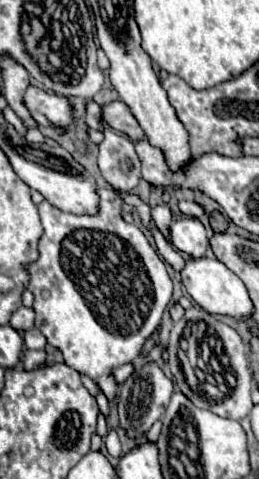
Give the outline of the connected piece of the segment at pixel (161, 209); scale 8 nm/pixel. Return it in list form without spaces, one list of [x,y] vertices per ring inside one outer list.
[[[157,206],[157,208],[153,208],[151,214],[153,214],[153,220],[155,220],[157,228],[161,230],[161,234],[165,238],[169,238],[169,224],[171,224],[171,210],[169,210],[169,206]]]

